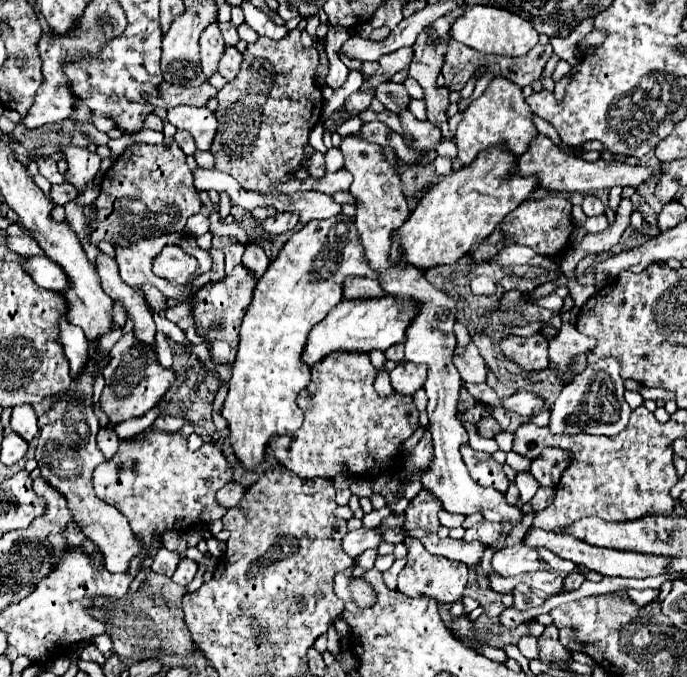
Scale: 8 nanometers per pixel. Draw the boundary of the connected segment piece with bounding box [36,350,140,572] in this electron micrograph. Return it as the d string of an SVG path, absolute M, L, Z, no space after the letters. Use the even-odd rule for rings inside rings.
M90 350L90 358L82 368L82 374L74 378L72 388L62 394L58 402L46 412L48 422L42 426L36 446L36 462L40 468L40 476L46 478L64 498L72 518L80 524L82 532L100 548L106 558L106 570L110 572L128 572L130 560L140 552L140 542L136 540L130 524L124 514L120 514L114 506L108 506L100 498L96 498L92 488L92 472L106 458L96 446L96 434L100 430L98 418L92 408L92 386L94 378L100 372L96 356L104 350Z

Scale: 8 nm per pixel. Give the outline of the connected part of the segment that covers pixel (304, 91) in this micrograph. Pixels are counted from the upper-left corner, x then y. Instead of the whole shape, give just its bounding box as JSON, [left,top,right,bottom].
[212,30,322,192]

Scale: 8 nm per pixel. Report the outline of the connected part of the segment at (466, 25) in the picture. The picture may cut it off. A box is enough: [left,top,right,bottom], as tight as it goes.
[450,6,538,56]

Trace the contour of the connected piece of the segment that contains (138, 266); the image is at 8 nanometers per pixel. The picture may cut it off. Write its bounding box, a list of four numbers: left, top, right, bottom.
[114,232,212,298]

